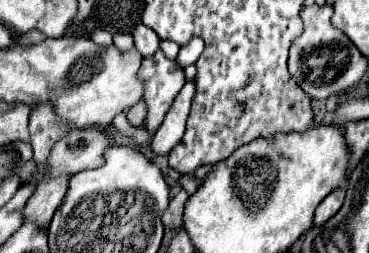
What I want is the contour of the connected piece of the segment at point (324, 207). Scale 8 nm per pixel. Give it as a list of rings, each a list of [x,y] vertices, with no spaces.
[[[337,188],[333,190],[317,208],[315,212],[315,226],[321,226],[325,224],[331,216],[335,216],[343,204],[343,198],[345,198],[345,188]]]

